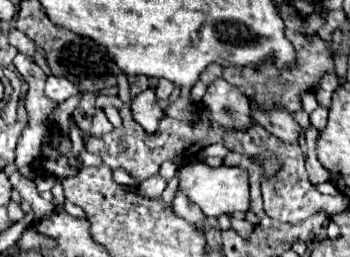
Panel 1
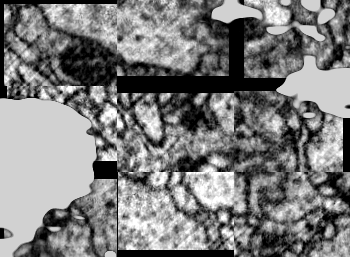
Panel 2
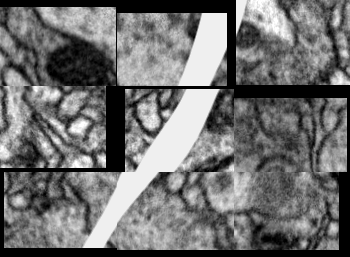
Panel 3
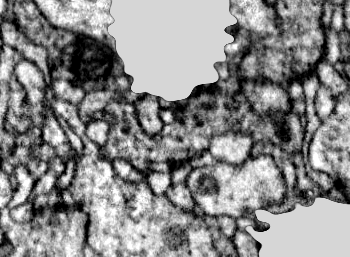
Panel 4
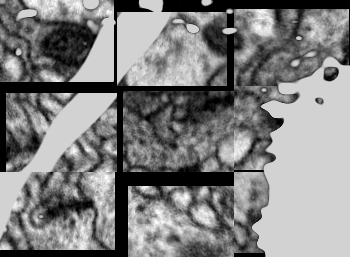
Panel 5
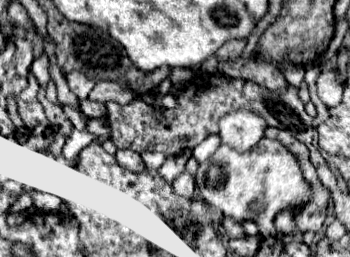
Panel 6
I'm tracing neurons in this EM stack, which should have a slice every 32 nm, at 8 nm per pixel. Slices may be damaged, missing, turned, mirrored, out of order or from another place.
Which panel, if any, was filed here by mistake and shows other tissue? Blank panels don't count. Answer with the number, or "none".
none

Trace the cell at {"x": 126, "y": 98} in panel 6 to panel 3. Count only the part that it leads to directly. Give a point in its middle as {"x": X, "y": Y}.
{"x": 68, "y": 110}

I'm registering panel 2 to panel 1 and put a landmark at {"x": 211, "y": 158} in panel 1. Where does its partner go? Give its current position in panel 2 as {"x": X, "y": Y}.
{"x": 208, "y": 170}

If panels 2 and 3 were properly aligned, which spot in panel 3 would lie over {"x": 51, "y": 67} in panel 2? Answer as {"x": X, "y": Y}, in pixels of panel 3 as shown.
{"x": 36, "y": 69}

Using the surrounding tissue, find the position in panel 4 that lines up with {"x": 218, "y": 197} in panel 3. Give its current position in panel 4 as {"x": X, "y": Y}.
{"x": 206, "y": 199}

